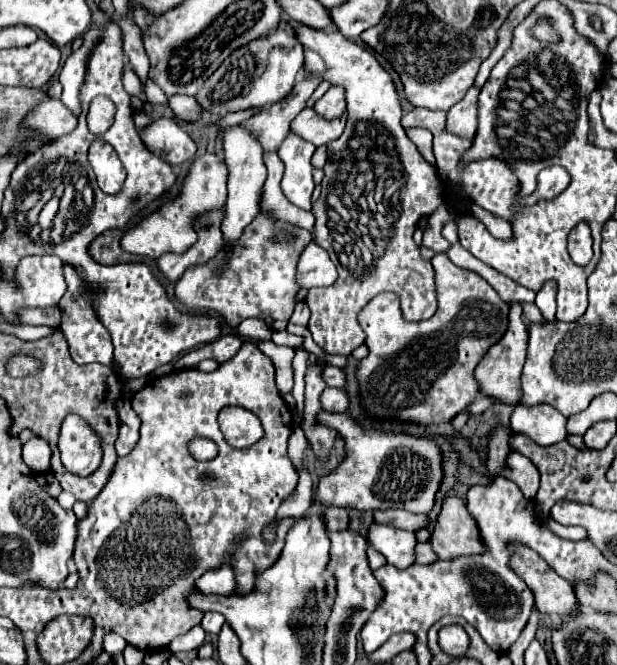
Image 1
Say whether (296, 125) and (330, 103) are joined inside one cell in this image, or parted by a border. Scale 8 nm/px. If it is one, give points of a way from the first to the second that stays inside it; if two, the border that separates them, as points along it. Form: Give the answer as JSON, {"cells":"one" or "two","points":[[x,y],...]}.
{"cells":"two","points":[[313,107],[317,114],[321,114],[322,117],[325,117],[328,120],[334,120],[335,118],[341,117],[341,114],[346,113]]}

